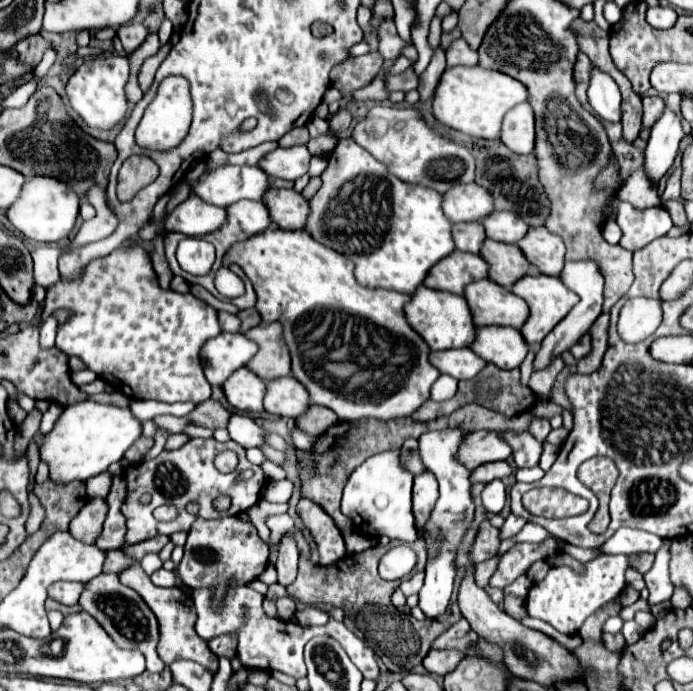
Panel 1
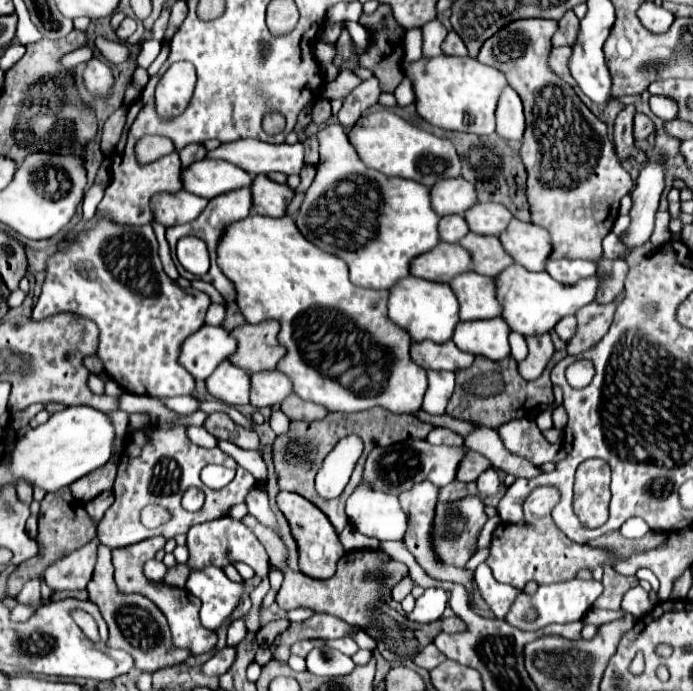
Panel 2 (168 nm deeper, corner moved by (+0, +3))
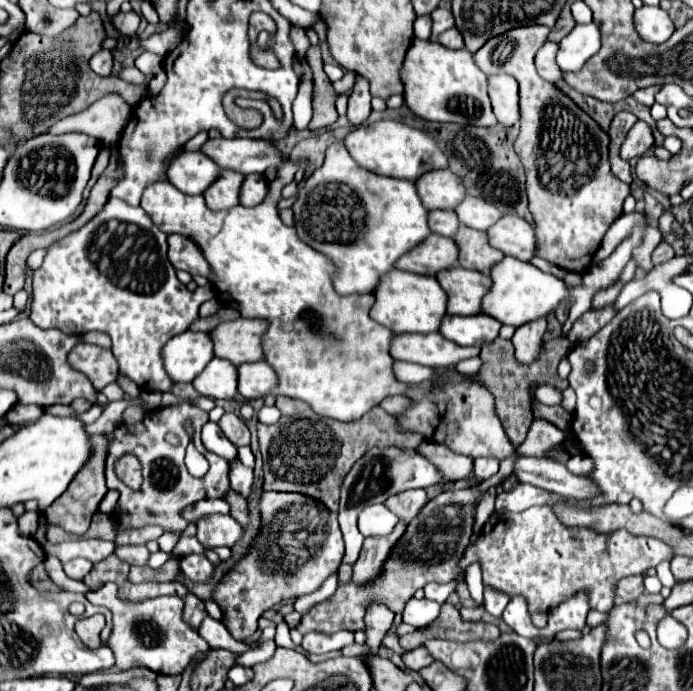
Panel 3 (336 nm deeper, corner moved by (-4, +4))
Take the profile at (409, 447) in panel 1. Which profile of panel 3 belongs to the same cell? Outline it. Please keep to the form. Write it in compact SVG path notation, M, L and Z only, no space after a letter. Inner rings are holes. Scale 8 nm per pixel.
M375 447L371 451L367 451L353 467L351 471L345 475L343 483L341 483L341 499L339 499L339 525L345 537L345 555L341 563L349 563L353 565L359 557L361 545L363 545L363 535L357 529L357 515L359 515L359 507L367 505L367 503L381 503L391 495L397 495L401 491L407 489L419 489L419 487L431 487L441 483L443 479L439 477L439 471L435 471L435 467L425 461L425 457L417 455L413 449L397 449L397 447Z

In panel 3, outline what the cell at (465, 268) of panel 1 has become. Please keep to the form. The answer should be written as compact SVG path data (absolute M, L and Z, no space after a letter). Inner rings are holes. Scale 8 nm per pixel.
M431 235L423 245L415 245L411 253L405 253L395 261L395 269L421 273L421 275L437 275L443 269L451 269L457 261L459 249L453 239Z

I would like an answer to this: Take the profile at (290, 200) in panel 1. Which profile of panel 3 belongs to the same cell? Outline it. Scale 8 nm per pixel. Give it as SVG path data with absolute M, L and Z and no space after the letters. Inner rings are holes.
M259 173L247 175L241 185L241 191L239 191L239 203L245 207L259 205L265 199L267 189L269 189L269 183L265 181L263 175L259 175Z

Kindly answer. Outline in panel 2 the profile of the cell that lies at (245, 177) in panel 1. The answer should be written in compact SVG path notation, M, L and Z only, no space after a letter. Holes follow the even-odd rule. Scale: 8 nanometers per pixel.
M199 160L181 172L183 188L201 198L215 198L243 186L251 186L253 176L225 160Z

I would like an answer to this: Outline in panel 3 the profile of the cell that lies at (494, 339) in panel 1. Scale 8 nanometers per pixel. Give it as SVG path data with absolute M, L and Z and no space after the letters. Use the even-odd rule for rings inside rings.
M445 315L439 327L439 333L447 337L449 341L457 345L487 345L487 341L493 341L499 335L501 323L487 315L475 315L475 317L455 317Z

